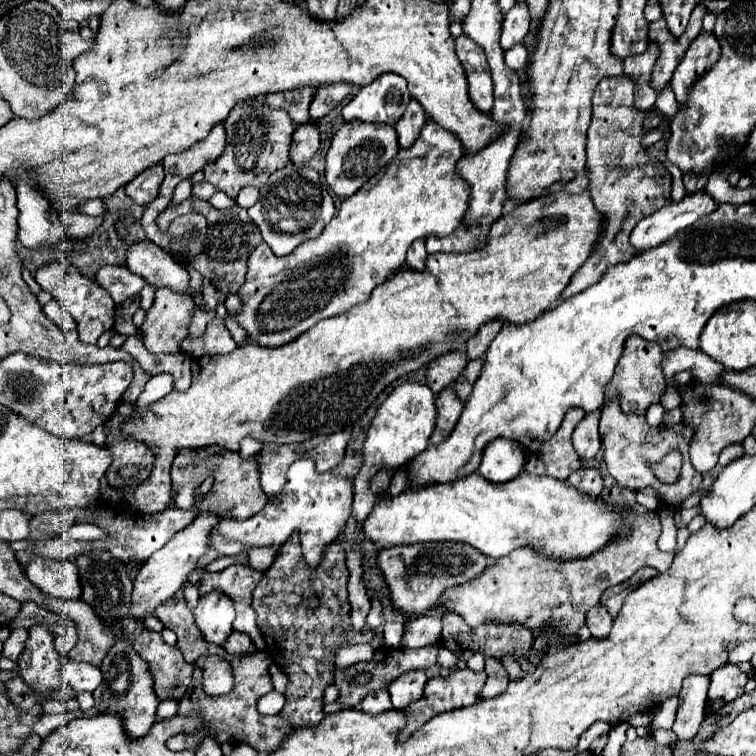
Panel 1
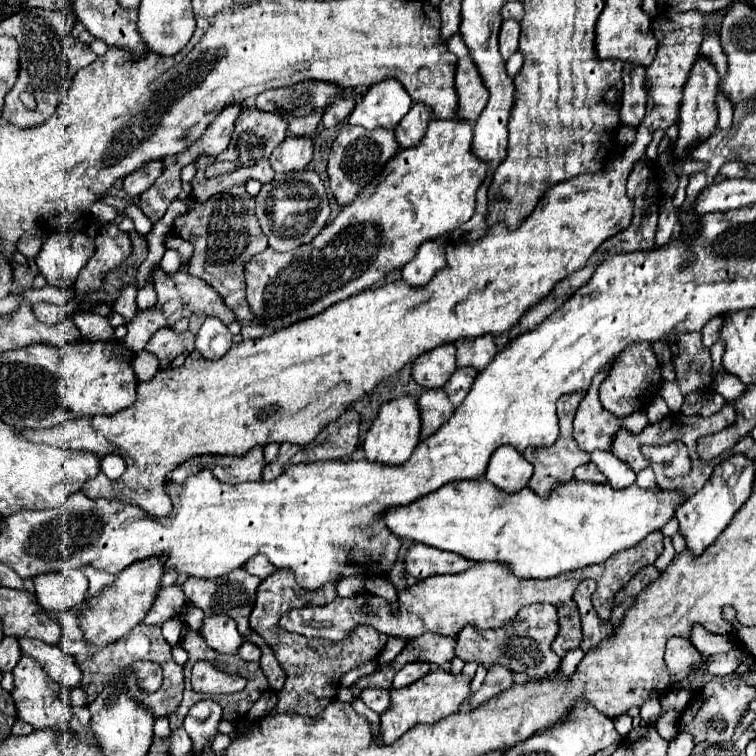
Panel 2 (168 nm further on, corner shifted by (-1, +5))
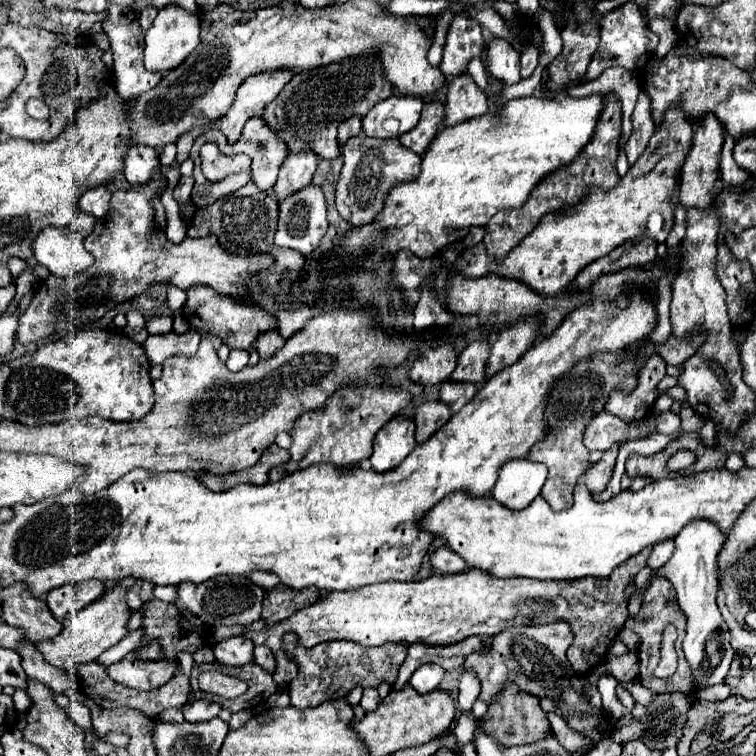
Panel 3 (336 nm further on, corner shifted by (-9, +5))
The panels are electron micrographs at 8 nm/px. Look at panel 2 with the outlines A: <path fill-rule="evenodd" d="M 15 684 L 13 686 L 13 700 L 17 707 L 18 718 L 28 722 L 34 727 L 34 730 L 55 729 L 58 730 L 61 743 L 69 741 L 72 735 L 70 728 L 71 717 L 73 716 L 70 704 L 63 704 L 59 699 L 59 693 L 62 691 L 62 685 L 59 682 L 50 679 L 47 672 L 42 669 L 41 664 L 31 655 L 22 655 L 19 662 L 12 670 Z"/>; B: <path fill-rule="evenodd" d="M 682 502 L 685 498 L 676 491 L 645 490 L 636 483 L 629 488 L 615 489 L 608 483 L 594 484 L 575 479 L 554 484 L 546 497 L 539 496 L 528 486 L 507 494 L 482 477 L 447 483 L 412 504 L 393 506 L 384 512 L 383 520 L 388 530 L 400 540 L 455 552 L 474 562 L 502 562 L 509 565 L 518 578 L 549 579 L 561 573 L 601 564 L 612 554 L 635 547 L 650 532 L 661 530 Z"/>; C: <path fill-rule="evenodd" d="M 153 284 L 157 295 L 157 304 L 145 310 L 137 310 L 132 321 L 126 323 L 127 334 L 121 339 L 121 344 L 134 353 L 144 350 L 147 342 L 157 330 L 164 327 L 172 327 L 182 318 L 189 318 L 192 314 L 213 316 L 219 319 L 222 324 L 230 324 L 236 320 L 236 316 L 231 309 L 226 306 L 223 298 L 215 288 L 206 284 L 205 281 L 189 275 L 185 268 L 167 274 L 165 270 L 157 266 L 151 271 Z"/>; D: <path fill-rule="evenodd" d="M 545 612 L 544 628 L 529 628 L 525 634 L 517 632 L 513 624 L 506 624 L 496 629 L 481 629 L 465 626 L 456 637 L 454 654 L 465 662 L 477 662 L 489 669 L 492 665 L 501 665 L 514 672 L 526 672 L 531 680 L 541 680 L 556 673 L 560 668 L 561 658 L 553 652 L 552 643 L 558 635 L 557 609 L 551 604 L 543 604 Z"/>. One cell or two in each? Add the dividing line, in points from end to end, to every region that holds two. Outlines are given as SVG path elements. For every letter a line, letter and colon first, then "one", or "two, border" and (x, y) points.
A: one
B: one
C: one
D: one

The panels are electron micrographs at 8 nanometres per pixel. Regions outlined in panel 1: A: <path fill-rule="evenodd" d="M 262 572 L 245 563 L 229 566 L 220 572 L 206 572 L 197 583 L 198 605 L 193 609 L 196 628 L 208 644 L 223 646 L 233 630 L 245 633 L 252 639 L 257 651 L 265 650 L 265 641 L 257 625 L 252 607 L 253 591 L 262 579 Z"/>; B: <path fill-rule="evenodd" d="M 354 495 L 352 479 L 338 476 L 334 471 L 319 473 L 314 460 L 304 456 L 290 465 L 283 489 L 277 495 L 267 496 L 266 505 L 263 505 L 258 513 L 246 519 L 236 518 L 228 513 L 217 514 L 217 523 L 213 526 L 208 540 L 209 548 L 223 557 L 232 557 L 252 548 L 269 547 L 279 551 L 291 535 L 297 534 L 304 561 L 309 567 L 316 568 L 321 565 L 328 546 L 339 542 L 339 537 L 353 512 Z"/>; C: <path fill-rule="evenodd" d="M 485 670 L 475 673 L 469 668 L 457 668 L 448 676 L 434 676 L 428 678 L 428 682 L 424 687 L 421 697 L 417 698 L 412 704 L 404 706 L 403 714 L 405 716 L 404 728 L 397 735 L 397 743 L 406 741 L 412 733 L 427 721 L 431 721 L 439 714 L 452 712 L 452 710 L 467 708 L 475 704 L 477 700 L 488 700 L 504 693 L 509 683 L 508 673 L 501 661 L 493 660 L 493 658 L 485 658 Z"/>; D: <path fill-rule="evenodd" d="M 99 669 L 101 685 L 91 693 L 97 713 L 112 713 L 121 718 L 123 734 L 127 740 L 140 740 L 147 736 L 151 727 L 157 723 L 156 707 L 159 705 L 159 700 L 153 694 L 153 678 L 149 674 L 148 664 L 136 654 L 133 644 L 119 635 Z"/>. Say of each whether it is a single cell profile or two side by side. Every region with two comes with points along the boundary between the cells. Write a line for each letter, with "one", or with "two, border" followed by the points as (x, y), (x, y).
A: two, border (199, 597), (213, 591), (221, 592), (226, 596), (231, 601), (234, 609), (233, 629)
B: one
C: two, border (485, 670), (486, 677), (478, 693), (479, 699)
D: one

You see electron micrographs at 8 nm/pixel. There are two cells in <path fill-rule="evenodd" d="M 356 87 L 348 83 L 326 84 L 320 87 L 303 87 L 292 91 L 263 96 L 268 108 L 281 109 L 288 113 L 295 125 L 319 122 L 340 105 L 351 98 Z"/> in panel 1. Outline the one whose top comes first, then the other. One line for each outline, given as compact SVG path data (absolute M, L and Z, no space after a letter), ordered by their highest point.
M348 83L326 84L317 87L316 95L312 100L309 112L311 122L319 122L340 105L344 99L351 98L356 87Z
M303 87L301 89L293 89L292 91L267 94L263 96L265 105L268 105L268 108L281 109L284 112L288 113L288 116L292 118L295 125L308 124L311 122L311 114L309 108L311 108L312 100L316 95L317 87Z

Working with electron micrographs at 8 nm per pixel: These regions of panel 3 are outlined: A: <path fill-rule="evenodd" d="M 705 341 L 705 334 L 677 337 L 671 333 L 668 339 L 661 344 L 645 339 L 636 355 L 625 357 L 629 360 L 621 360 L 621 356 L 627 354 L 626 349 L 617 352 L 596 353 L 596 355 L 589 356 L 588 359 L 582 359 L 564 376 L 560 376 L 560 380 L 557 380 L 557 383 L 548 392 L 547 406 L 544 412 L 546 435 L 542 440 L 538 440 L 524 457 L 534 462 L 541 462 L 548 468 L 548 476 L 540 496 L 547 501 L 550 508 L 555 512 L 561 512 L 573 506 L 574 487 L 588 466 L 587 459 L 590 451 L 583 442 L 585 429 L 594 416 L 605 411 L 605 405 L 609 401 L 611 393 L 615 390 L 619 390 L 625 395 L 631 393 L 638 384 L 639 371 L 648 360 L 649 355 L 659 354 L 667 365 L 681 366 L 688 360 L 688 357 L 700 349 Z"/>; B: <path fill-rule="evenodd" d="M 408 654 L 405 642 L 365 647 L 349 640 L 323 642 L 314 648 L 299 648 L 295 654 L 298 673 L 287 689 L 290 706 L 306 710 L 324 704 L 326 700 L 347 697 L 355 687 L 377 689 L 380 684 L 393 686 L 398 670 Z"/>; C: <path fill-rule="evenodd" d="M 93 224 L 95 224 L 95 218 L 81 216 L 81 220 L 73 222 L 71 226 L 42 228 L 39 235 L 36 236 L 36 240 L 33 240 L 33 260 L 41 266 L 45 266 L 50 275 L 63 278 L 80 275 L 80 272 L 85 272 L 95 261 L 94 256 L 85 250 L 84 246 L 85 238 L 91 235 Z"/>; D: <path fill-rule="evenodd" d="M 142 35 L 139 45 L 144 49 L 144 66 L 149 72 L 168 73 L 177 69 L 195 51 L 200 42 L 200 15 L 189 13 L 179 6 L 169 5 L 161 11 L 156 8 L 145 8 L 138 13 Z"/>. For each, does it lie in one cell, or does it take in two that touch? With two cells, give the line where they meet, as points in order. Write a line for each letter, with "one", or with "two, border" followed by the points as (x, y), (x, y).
A: one
B: one
C: one
D: two, border (159, 11), (143, 36), (144, 48)

